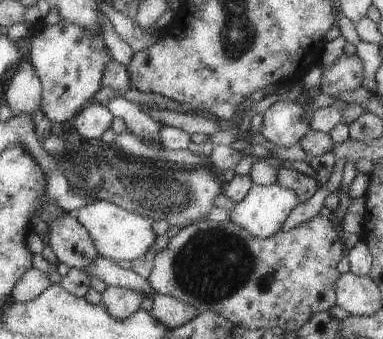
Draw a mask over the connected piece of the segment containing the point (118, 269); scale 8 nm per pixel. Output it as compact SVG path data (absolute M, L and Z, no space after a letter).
M100 256L90 268L86 268L86 272L95 278L103 280L110 287L115 286L126 288L126 290L138 290L146 297L154 295L154 290L147 278L138 276L130 269L122 268L120 262L112 260L112 258Z

